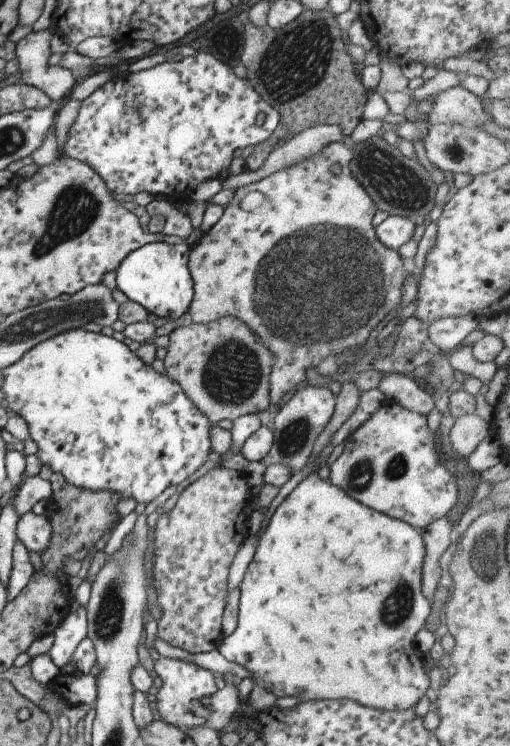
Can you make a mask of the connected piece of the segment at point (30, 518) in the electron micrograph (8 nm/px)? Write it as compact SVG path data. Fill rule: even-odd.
M28 511L19 516L15 533L17 540L27 549L40 554L48 546L51 526L46 514L38 515Z

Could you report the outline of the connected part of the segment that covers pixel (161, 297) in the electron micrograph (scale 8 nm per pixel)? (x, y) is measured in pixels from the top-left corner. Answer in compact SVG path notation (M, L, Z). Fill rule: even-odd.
M186 242L167 244L148 243L132 251L116 270L117 288L129 300L143 306L150 314L174 322L180 316L188 315L193 301L193 280L188 268L190 246Z

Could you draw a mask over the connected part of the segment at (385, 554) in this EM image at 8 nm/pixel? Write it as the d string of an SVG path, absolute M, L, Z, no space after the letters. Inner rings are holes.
M316 473L307 476L273 513L253 560L249 563L244 578L239 584L241 595L236 629L229 636L222 638L217 648L218 652L228 662L234 662L246 668L254 684L272 692L277 698L292 696L300 703L310 700L348 698L348 700L354 700L355 703L358 702L359 705L373 708L376 711L402 712L415 708L430 686L430 677L422 667L424 654L418 651L414 641L414 636L424 628L424 622L430 616L431 602L422 592L422 586L426 586L422 580L425 554L426 545L421 530L403 520L395 519L390 515L386 516L386 513L382 514L370 507L366 508L361 502L349 497L342 489L328 480L323 480Z

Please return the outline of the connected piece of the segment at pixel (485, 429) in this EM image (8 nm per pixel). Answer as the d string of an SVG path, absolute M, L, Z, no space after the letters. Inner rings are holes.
M475 413L457 418L449 433L456 454L468 460L481 441L489 438L490 427L490 422Z

